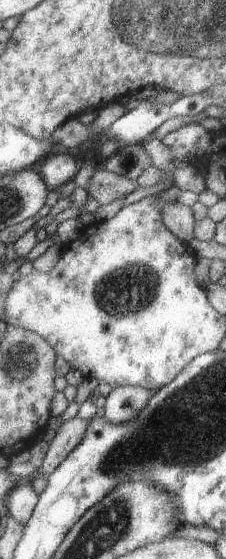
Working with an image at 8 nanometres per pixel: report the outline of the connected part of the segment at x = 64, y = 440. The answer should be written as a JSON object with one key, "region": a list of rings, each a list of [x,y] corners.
{"region":[[[76,415],[59,426],[55,437],[49,442],[49,449],[36,474],[48,478],[51,472],[54,472],[64,462],[70,451],[76,448],[76,445],[82,440],[89,420],[81,419],[79,415]]]}

